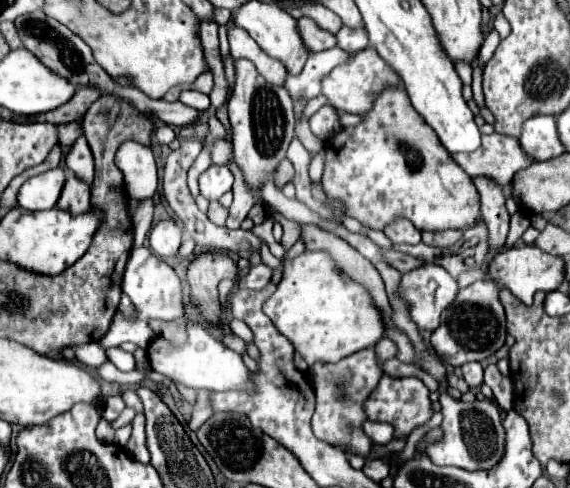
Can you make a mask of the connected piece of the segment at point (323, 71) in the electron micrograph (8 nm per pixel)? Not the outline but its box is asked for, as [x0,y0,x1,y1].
[287,47,353,97]

